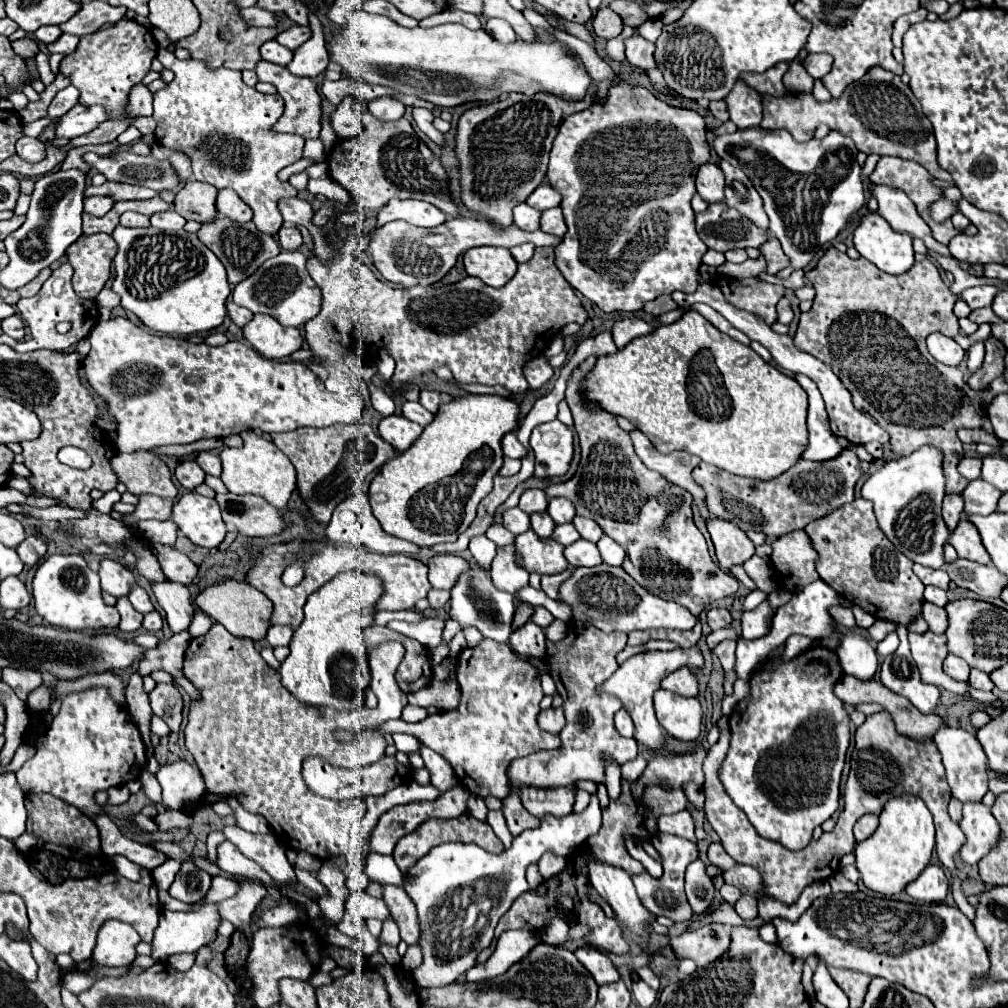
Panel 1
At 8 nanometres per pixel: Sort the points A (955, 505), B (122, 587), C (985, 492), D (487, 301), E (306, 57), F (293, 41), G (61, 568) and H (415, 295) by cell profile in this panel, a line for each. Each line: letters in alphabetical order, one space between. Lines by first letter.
A
B
C
D H
E
F
G

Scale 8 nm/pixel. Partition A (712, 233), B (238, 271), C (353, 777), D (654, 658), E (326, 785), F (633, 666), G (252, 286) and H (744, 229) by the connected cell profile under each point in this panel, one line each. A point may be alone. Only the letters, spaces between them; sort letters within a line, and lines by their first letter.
A H
B
C E
D F
G

